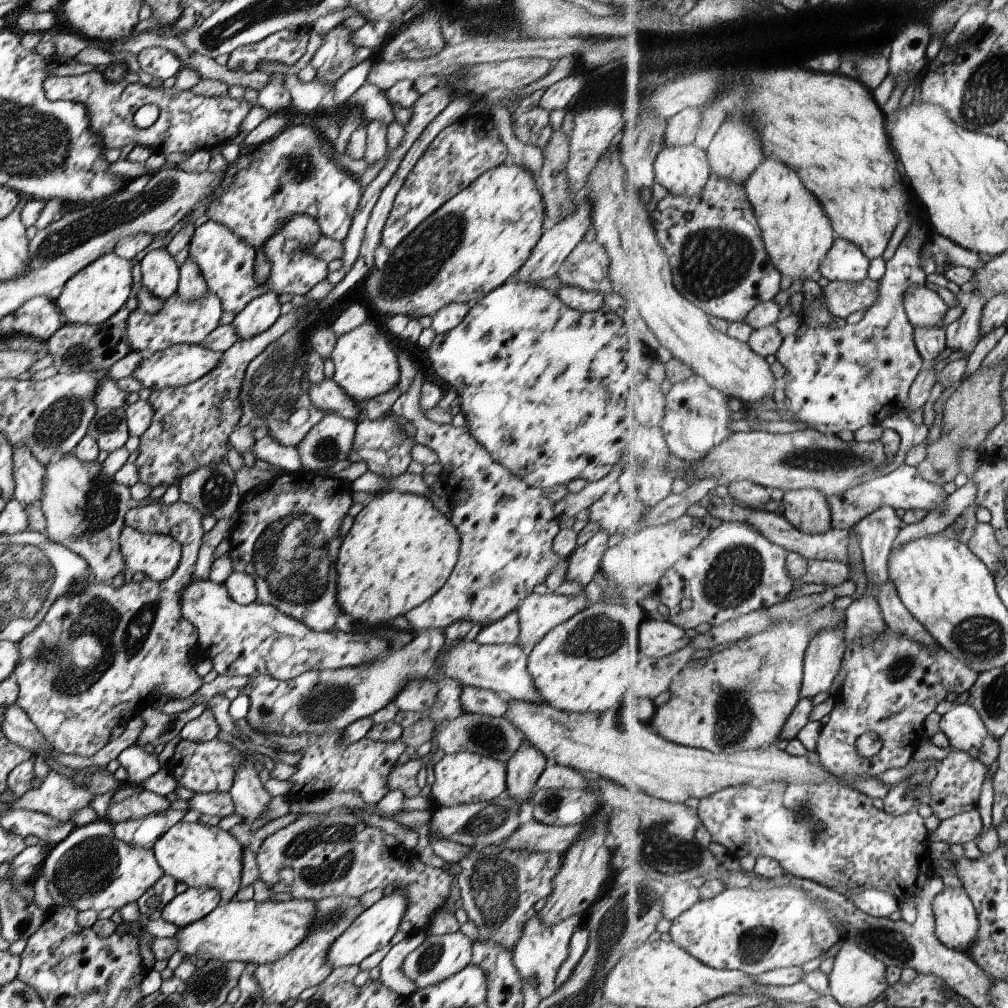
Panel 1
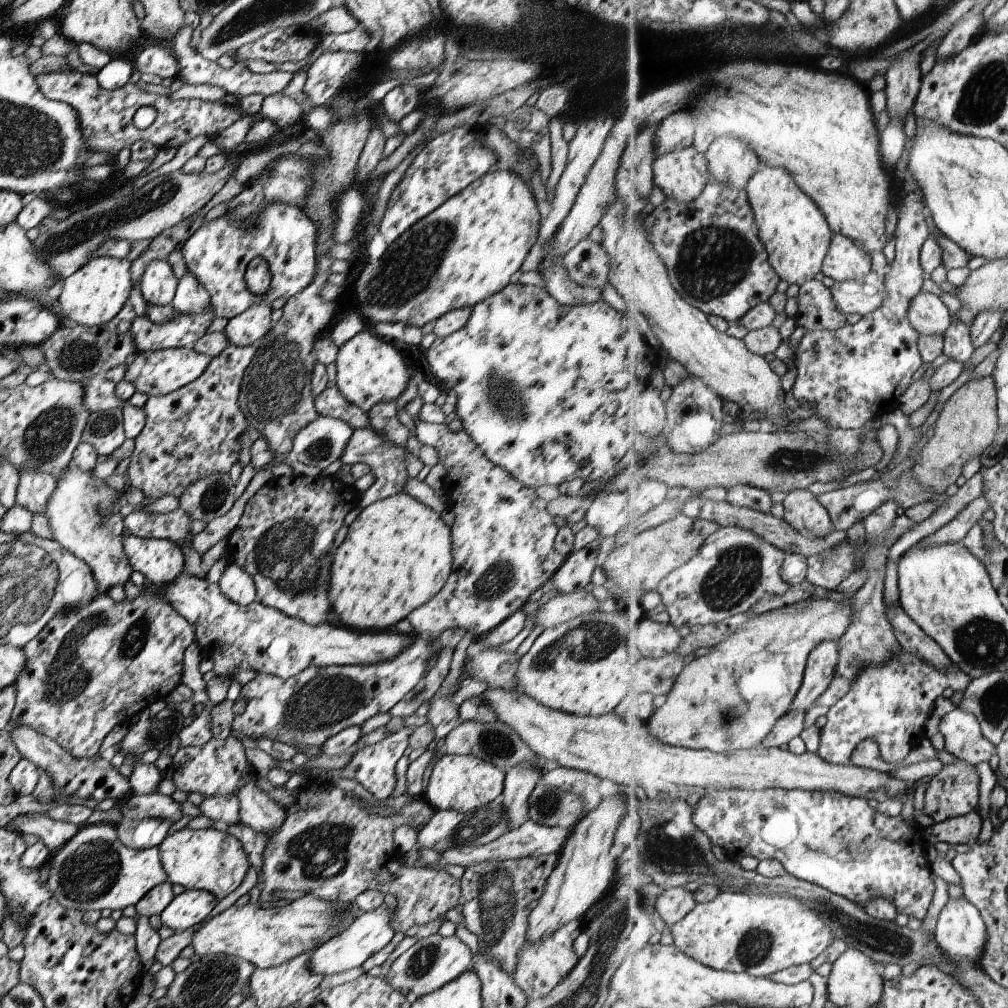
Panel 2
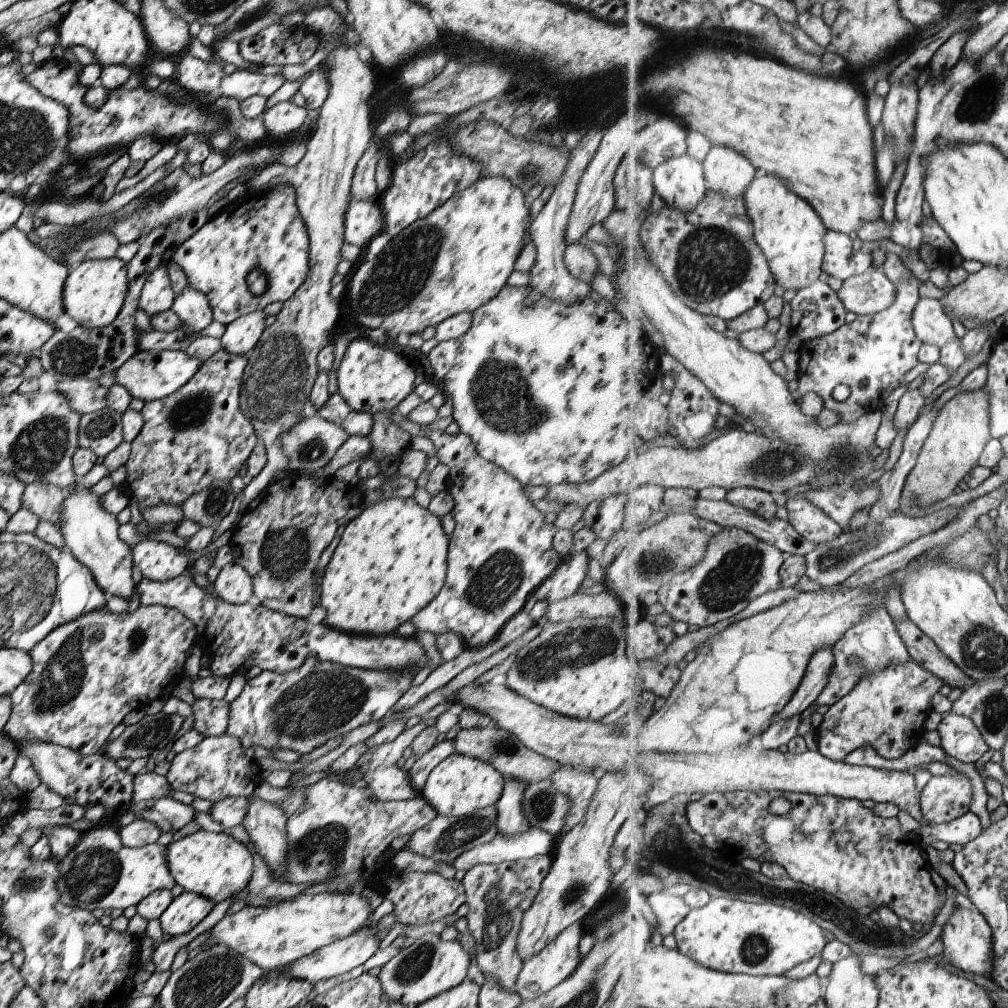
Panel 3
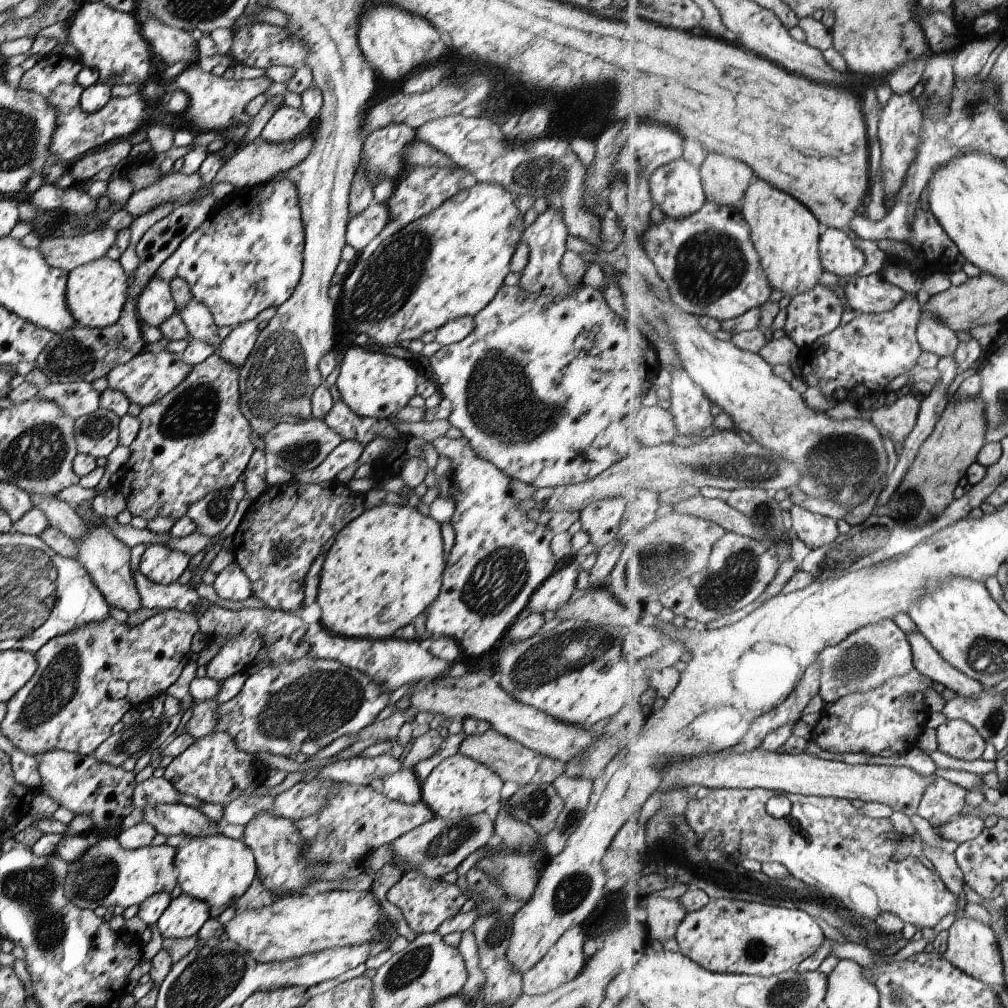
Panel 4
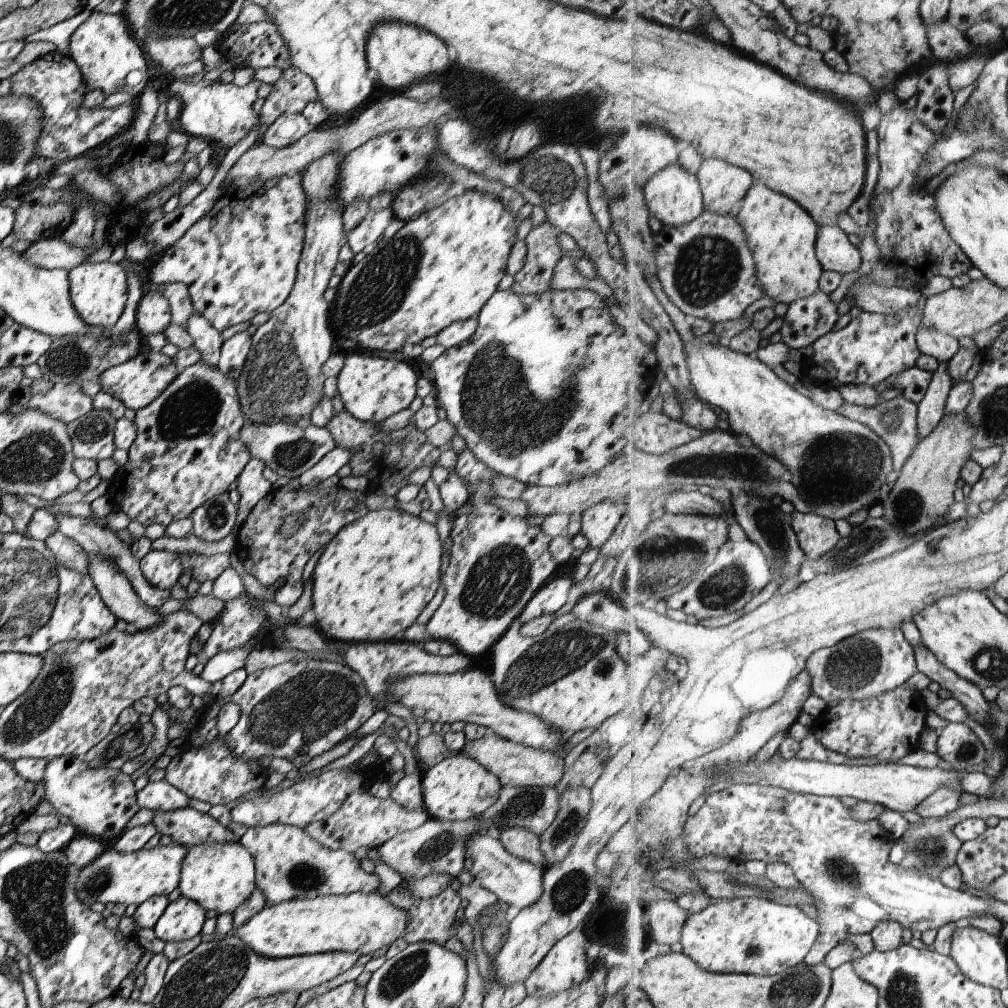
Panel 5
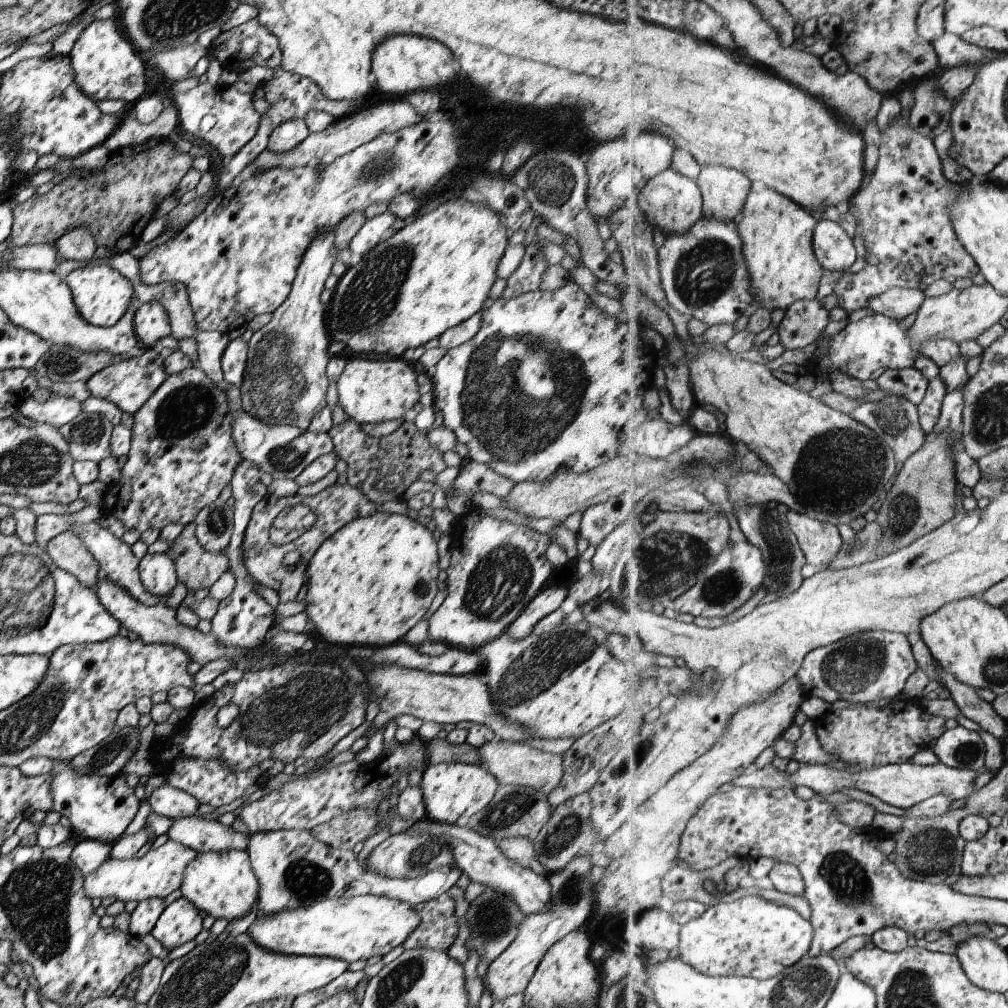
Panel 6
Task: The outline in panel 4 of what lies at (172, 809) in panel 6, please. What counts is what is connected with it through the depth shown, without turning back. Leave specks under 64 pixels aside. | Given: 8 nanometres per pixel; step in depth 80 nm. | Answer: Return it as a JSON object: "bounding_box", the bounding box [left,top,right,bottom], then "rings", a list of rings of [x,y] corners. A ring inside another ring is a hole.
{"bounding_box":[132,777,179,808],"rings":[[[150,777],[140,784],[136,784],[132,792],[134,808],[143,808],[147,803],[151,804],[175,804],[179,803],[179,793],[163,778]]]}

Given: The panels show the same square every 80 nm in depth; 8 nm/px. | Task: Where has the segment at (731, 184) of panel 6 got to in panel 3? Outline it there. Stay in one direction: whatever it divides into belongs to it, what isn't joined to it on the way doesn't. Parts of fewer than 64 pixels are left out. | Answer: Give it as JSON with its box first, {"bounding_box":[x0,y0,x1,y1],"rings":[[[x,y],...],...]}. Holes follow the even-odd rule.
{"bounding_box":[704,146,759,197],"rings":[[[712,146],[704,160],[709,190],[724,197],[744,196],[759,170],[733,148]]]}

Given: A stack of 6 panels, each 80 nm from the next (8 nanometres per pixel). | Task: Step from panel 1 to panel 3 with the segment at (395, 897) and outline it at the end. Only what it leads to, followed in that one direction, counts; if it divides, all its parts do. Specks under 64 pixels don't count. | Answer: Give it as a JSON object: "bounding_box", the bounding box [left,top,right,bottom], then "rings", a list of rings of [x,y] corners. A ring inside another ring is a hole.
{"bounding_box":[282,923,378,983],"rings":[[[369,923],[367,927],[363,927],[361,930],[355,931],[355,934],[350,934],[349,937],[336,940],[331,944],[318,948],[315,952],[311,952],[306,957],[298,958],[295,962],[290,962],[288,965],[282,967],[282,972],[286,973],[289,979],[299,979],[300,981],[307,981],[308,983],[316,983],[317,981],[328,979],[331,977],[338,977],[343,972],[350,971],[355,966],[362,965],[367,958],[373,956],[377,950],[378,944],[374,935],[377,932],[377,928],[372,929],[372,933],[369,931]]]}

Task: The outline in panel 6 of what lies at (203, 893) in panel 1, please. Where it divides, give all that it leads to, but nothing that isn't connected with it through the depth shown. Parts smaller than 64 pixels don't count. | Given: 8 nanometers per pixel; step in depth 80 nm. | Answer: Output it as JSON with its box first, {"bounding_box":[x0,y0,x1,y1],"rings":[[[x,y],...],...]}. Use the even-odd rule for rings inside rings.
{"bounding_box":[151,898,201,951],"rings":[[[186,898],[164,906],[151,929],[151,936],[168,951],[195,938],[201,930],[201,914]]]}

